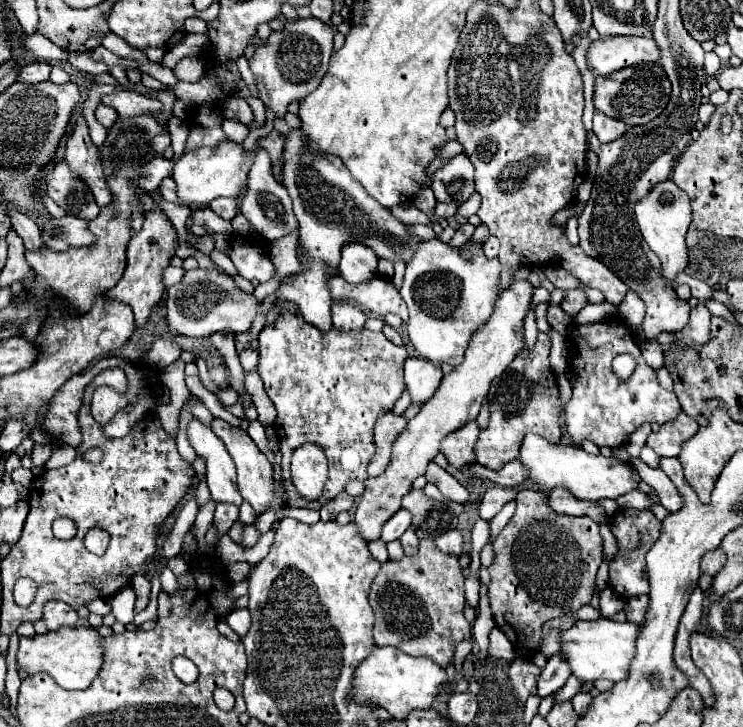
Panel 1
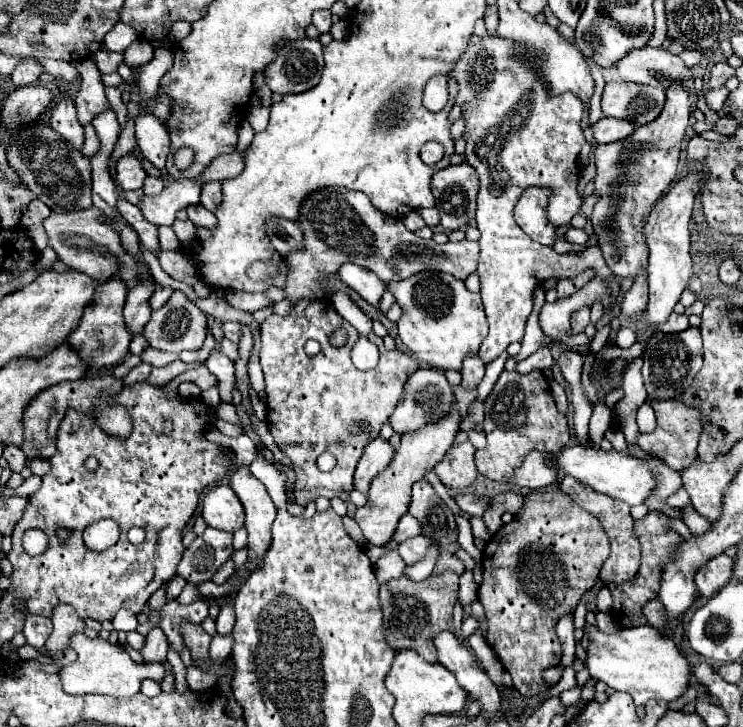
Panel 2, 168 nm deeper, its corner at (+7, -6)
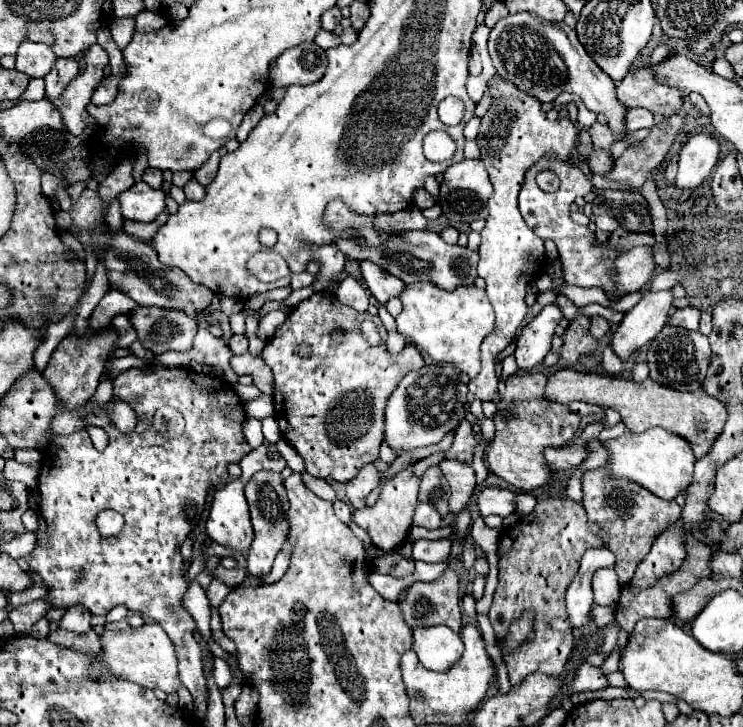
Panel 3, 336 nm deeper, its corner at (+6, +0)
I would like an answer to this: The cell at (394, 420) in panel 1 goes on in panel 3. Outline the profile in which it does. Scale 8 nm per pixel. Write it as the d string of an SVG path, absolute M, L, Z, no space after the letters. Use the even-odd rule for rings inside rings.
M373 462L367 464L367 466L363 466L363 468L359 470L359 474L345 484L349 504L351 504L353 508L363 508L363 506L365 506L363 498L365 498L371 490L375 490L377 486L381 486L381 476L383 476L383 472L381 472Z

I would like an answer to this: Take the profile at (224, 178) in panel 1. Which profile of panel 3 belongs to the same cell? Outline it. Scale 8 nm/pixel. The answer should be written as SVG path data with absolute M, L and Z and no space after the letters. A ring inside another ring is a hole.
M145 182L133 184L129 190L121 192L121 212L127 220L137 222L151 222L161 212L167 210L165 204L167 192L165 190L153 190Z

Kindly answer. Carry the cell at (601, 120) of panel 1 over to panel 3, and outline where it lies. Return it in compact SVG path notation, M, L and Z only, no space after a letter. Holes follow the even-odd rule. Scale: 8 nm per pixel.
M629 108L627 110L627 118L625 118L625 130L627 134L639 130L639 128L653 128L655 118L649 110L645 108Z

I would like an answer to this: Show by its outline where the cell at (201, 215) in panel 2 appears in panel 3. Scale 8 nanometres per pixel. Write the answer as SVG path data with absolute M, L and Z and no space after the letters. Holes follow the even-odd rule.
M189 180L187 184L185 184L185 196L187 196L187 200L193 200L193 202L199 202L199 200L203 200L205 198L205 188L197 182L197 180Z

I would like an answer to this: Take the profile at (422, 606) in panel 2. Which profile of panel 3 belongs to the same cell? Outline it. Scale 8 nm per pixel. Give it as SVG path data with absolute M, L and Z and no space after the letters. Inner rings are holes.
M445 570L445 574L433 582L415 582L403 600L399 600L401 612L405 616L405 622L411 630L427 628L427 626L437 626L445 624L453 628L455 632L461 632L461 610L459 610L459 592L457 592L457 574L455 570Z

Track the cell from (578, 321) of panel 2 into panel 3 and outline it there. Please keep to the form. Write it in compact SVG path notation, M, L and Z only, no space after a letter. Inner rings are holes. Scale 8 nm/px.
M595 316L591 318L591 326L589 326L589 334L595 338L595 340L603 340L605 334L609 332L609 322L601 316Z

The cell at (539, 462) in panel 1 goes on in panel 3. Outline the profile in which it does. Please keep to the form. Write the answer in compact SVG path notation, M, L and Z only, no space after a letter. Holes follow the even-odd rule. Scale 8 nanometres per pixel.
M651 428L643 434L625 432L621 438L603 442L603 448L607 450L607 462L603 466L607 478L635 482L665 500L673 500L681 490L691 484L695 456L687 440L673 432L667 432L663 428Z

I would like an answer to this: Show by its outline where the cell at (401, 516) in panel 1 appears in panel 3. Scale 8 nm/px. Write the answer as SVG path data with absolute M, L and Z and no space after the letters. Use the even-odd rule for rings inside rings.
M417 504L413 514L413 526L423 526L427 530L435 530L441 526L441 516L431 504Z

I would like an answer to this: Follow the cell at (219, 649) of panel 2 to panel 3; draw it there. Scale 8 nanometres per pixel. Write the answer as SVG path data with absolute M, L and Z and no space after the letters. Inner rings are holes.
M215 658L213 676L215 676L215 682L217 682L219 688L225 688L225 686L231 684L231 672L229 672L229 666L223 658Z

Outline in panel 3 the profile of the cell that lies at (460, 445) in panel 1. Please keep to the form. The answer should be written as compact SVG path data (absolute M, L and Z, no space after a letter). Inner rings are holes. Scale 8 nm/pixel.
M443 460L439 464L443 476L447 478L451 486L451 498L449 498L449 508L451 512L461 512L465 504L469 502L473 490L475 490L475 472L467 462L461 460Z

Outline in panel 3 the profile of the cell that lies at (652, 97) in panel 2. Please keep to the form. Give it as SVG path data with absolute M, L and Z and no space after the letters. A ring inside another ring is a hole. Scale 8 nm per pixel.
M645 68L627 74L617 86L617 98L627 108L647 108L657 116L673 116L681 108L681 92L661 86Z

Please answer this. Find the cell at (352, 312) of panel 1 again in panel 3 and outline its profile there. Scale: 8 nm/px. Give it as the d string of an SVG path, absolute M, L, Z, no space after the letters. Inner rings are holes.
M347 276L347 278L339 284L339 288L337 288L335 296L339 298L339 302L341 302L341 304L351 306L351 308L353 308L353 310L357 310L357 312L367 312L369 300L367 300L365 288L363 288L355 278Z

